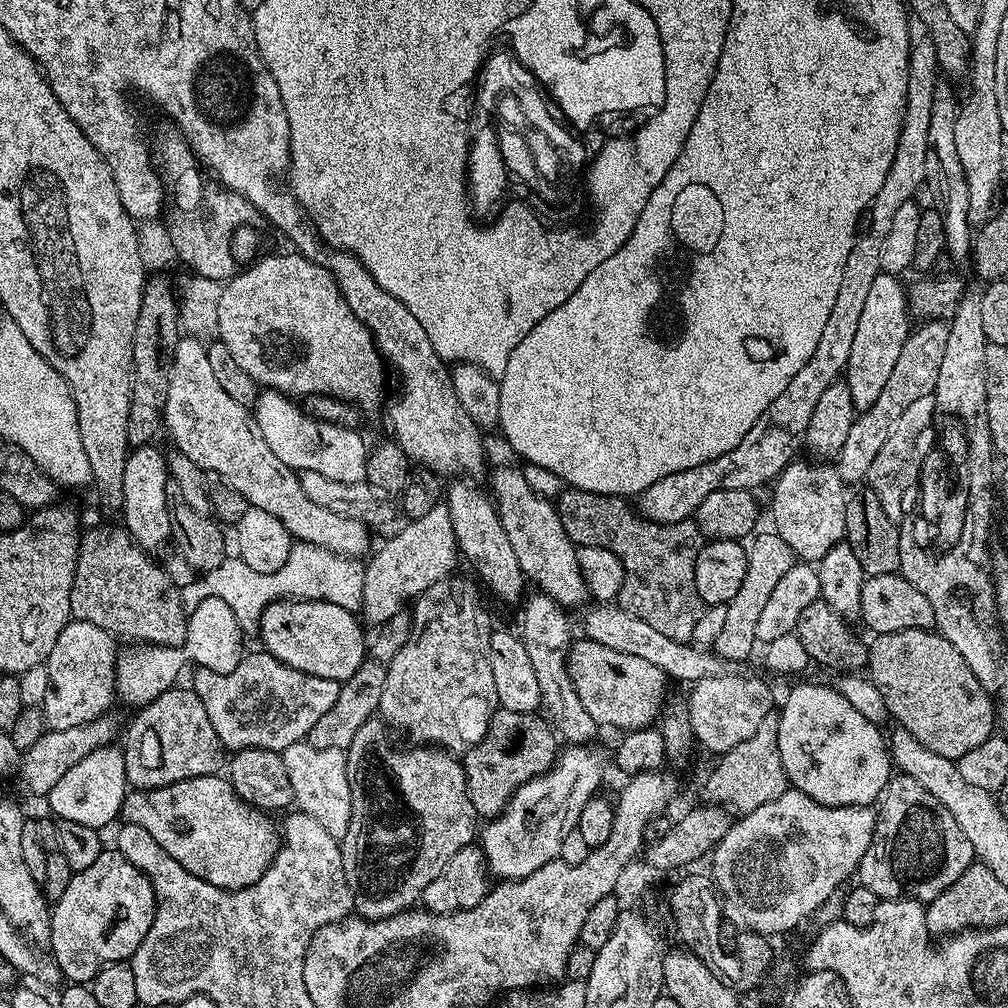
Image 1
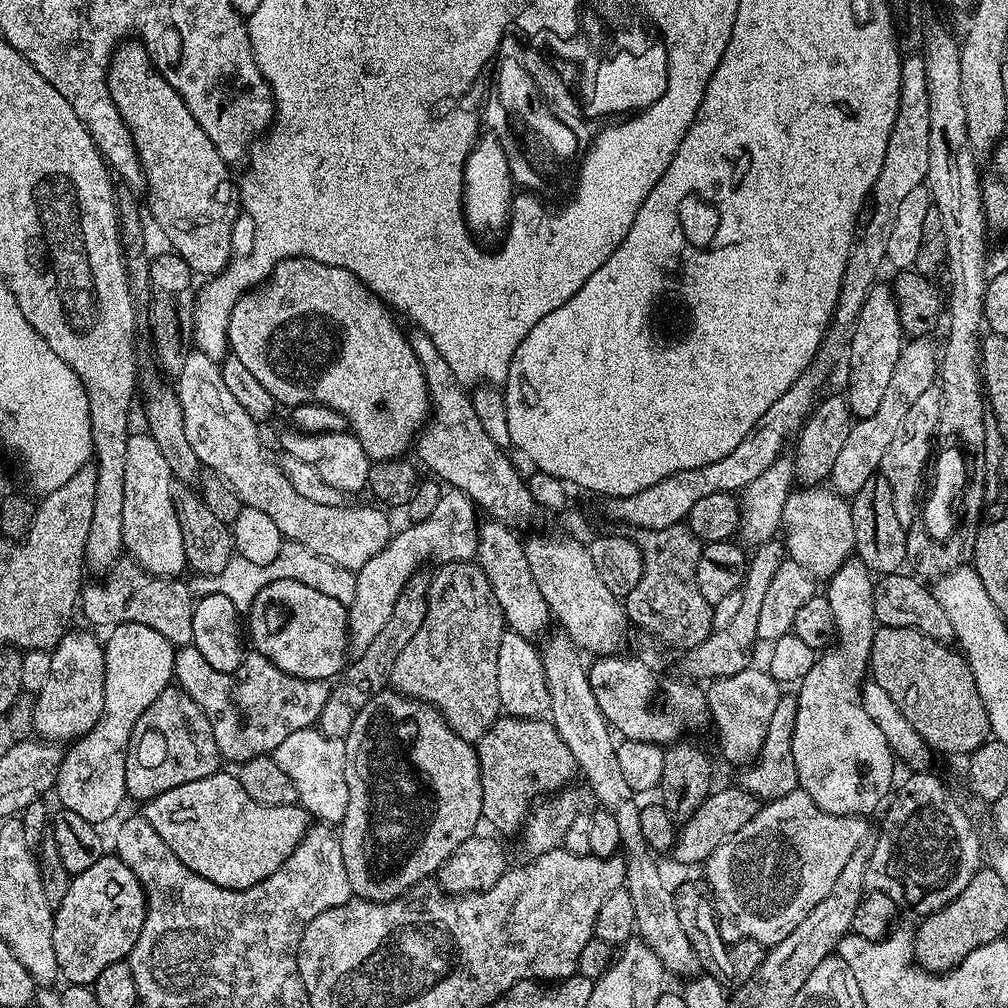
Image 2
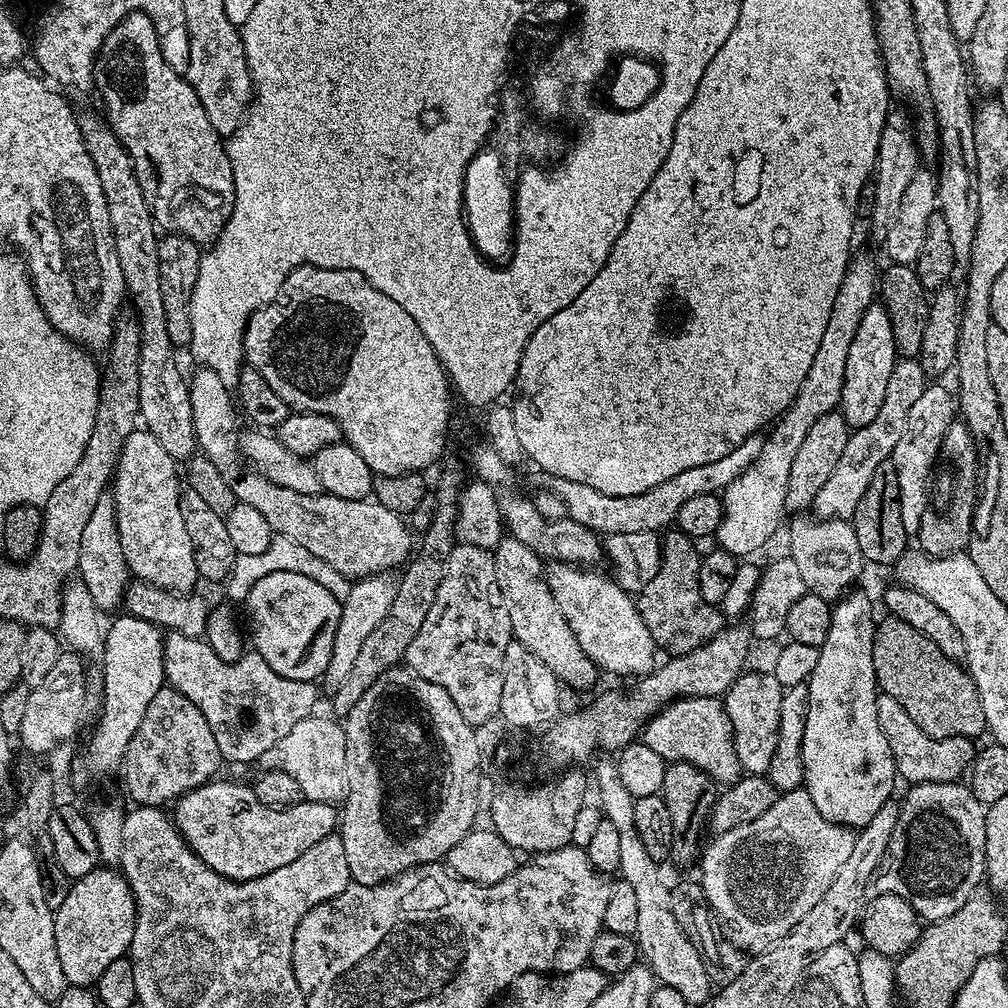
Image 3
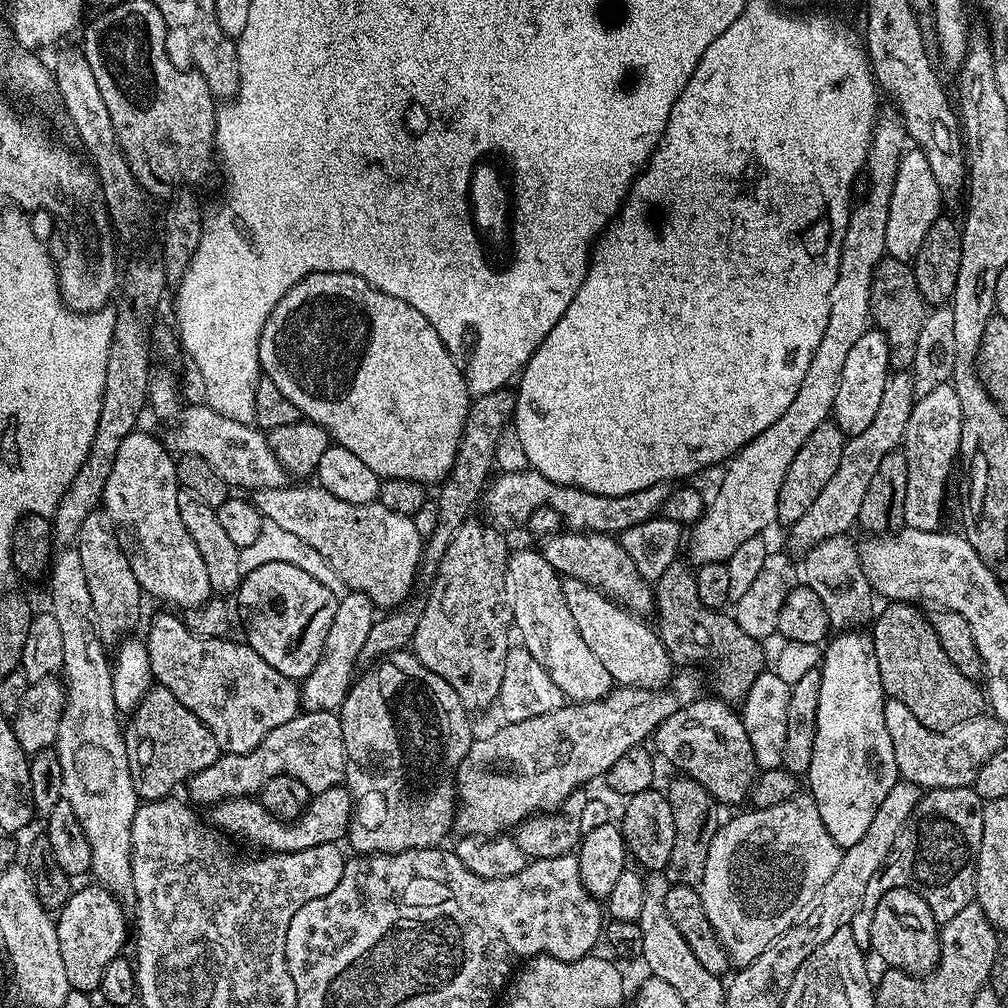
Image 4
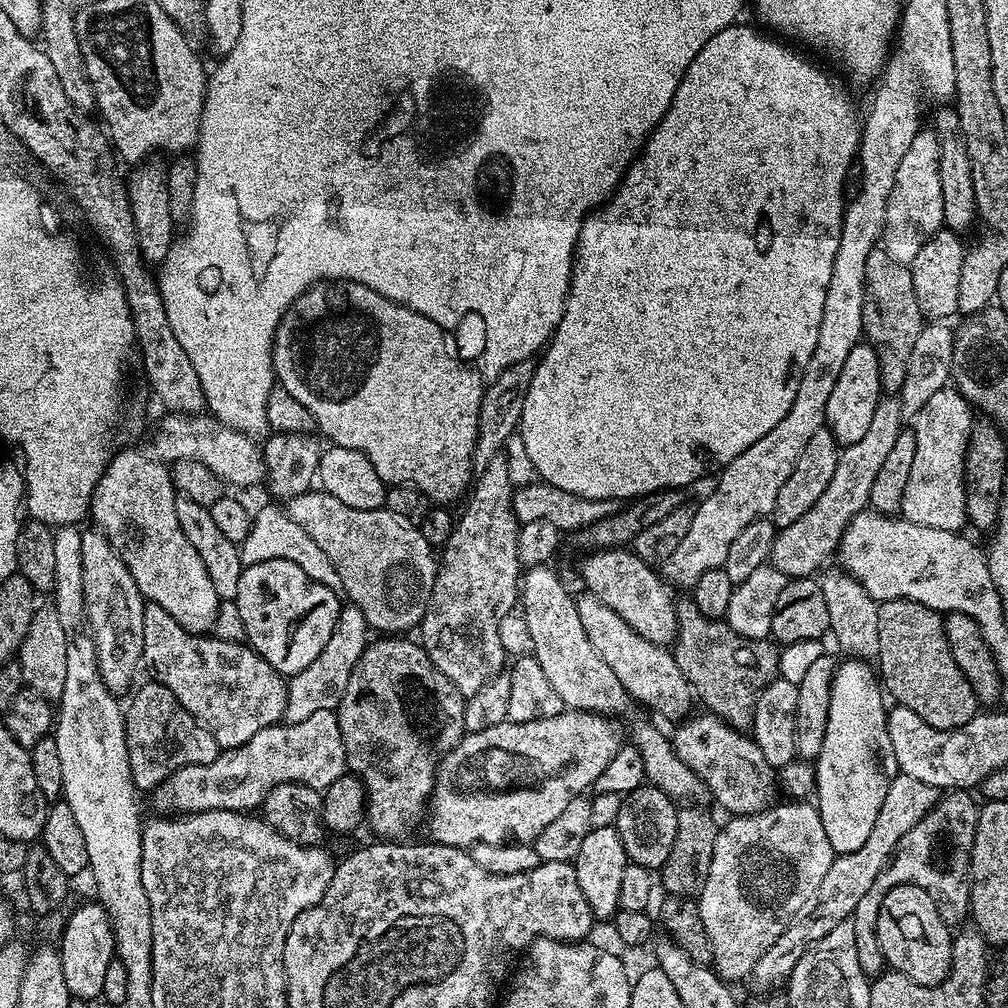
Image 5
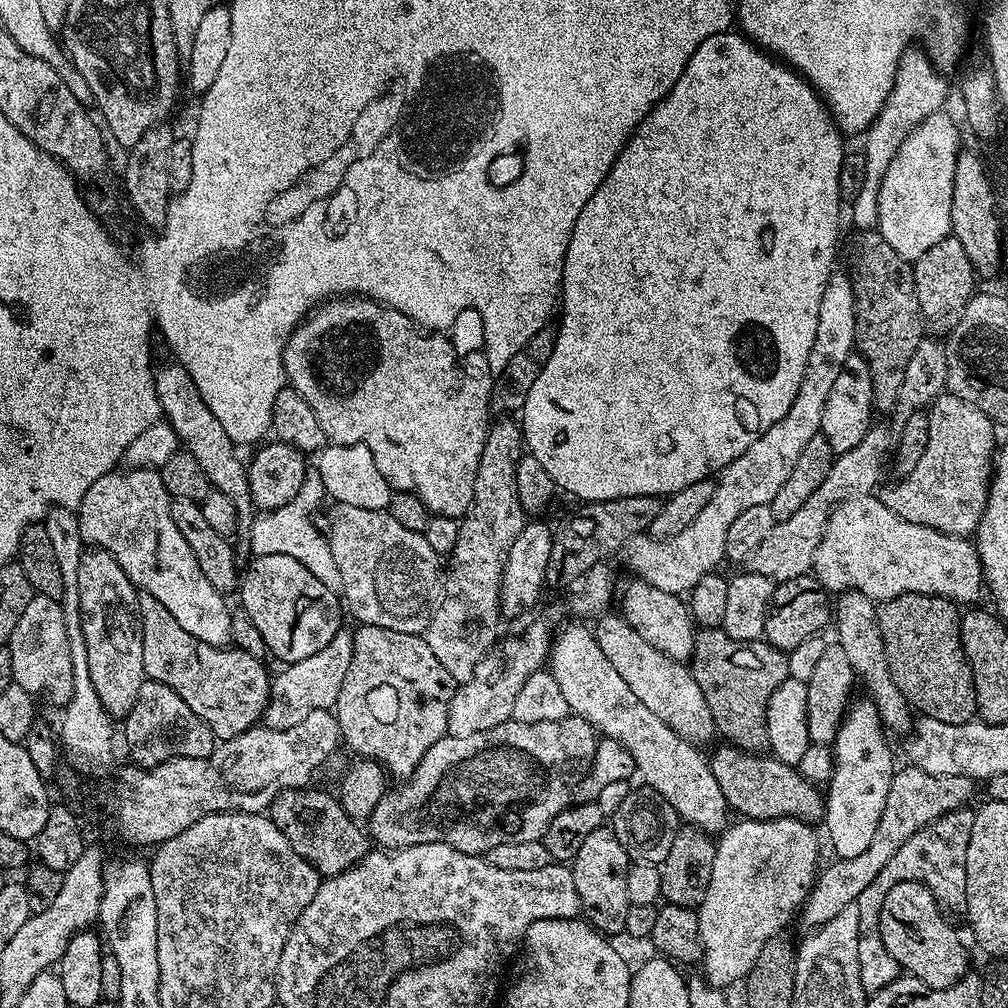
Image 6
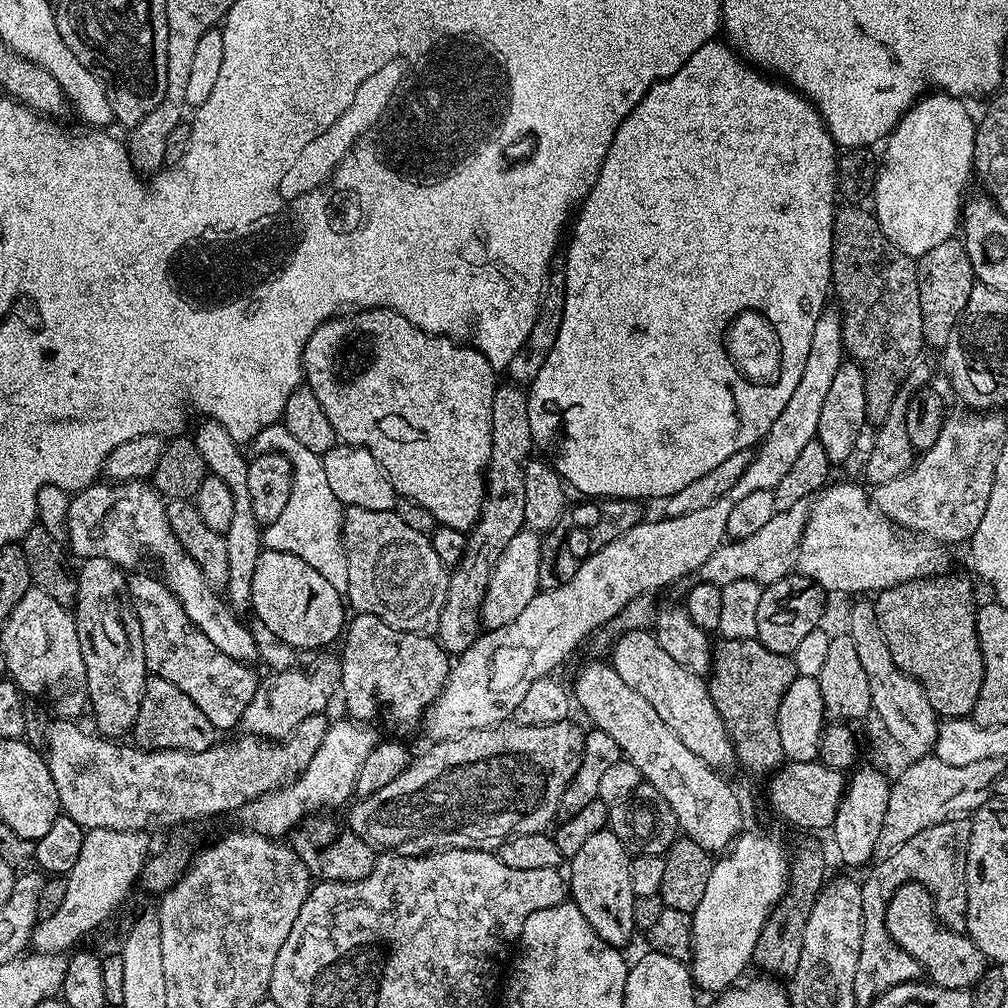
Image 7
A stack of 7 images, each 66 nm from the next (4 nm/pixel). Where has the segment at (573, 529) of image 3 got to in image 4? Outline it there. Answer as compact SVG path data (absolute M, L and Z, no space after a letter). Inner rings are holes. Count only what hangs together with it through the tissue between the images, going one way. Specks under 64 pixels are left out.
M561 530L555 532L553 536L543 537L541 544L544 545L539 545L539 552L544 555L546 562L550 562L550 566L554 566L554 570L560 573L561 577L586 582L603 596L612 597L615 603L633 614L653 611L653 585L640 577L638 566L634 566L630 554L626 554L616 536Z

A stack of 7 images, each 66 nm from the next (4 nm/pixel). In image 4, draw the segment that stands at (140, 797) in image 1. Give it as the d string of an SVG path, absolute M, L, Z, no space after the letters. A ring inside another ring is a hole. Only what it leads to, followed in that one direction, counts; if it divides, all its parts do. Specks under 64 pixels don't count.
M344 786L317 792L309 799L300 817L291 822L271 816L262 807L259 799L250 796L239 796L213 804L209 812L212 813L209 814L208 820L214 827L221 828L222 831L229 832L256 848L264 848L260 850L265 853L301 852L314 846L336 844L347 837L348 823L352 821L352 795Z

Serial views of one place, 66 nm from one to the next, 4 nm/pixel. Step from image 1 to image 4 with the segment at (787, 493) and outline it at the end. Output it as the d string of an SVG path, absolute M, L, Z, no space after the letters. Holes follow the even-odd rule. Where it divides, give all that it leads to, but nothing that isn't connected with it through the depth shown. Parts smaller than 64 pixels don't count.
M842 535L813 544L803 553L804 561L799 561L798 564L799 583L814 590L814 594L822 598L822 606L826 606L828 623L836 630L867 625L874 612L874 593L860 565L860 551L857 545L852 545L848 539L847 535Z

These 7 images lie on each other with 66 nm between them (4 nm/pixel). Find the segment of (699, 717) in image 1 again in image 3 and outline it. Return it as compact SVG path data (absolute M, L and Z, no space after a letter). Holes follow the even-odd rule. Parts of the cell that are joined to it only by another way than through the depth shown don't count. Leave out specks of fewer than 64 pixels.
M745 671L728 687L722 699L734 734L734 750L745 773L762 776L770 770L770 758L778 744L778 722L782 714L784 689L771 671Z

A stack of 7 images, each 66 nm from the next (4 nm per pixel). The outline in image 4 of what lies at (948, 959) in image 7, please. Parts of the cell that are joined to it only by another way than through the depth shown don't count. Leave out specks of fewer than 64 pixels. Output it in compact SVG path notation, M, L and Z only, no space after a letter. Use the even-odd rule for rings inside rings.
M901 886L882 894L870 922L871 951L877 952L890 968L901 968L904 972L927 974L940 961L940 928L938 916L916 893L912 886Z

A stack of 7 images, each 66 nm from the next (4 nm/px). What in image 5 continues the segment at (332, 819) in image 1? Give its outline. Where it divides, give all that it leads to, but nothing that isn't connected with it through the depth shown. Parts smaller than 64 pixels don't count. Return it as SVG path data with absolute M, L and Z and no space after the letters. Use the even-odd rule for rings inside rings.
M318 710L314 714L310 714L310 718L305 718L303 722L294 722L293 724L271 724L266 730L258 730L258 734L254 734L254 738L250 738L250 742L246 742L237 748L226 748L221 751L220 755L214 758L214 762L206 762L198 766L182 766L182 770L178 770L174 774L170 774L167 780L155 789L156 804L161 808L164 814L191 814L194 812L209 812L210 810L226 810L227 812L243 813L245 810L256 810L261 807L266 798L266 794L270 794L270 790L274 790L274 786L282 786L283 784L305 784L307 788L317 790L326 790L339 777L345 775L348 766L346 758L346 750L342 742L342 730L338 726L338 718L335 711L327 712L326 710Z

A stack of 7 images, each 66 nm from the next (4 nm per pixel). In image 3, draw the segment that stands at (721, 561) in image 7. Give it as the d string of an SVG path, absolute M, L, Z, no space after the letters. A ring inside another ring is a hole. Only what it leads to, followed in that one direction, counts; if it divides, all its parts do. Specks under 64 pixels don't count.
M897 359L890 374L890 383L886 385L886 398L882 398L882 407L878 409L874 422L855 429L849 435L846 446L842 449L842 459L838 461L838 466L834 466L834 474L830 474L826 486L818 490L818 498L811 507L817 517L851 521L854 510L858 510L862 494L866 494L866 486L870 486L870 478L874 478L874 470L878 470L878 466L885 464L891 457L894 446L898 446L898 438L902 438L911 406L929 384L929 377L925 375L919 359Z

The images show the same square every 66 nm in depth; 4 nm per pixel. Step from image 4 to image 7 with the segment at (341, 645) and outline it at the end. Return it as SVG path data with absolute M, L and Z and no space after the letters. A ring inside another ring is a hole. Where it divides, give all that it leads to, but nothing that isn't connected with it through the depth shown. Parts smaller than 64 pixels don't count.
M332 658L332 660L320 660L313 666L312 672L303 672L303 667L297 666L288 672L267 673L268 677L261 679L254 690L254 698L250 698L250 706L246 706L246 714L242 714L240 724L243 731L249 736L263 736L265 740L284 740L294 729L302 722L306 722L306 718L323 713L324 707L328 704L328 699L332 695L337 695L338 685L340 683L340 661Z

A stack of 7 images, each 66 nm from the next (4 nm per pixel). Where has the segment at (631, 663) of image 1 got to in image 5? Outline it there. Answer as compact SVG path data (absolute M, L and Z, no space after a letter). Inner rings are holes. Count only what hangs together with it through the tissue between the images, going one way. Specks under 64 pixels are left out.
M689 715L683 722L677 723L676 733L671 733L670 739L676 756L682 758L682 762L686 762L686 766L690 766L694 774L698 774L698 778L706 786L707 793L710 796L712 794L713 798L728 811L728 814L749 816L771 808L778 796L778 772L770 766L770 762L766 762L766 758L762 758L762 750L758 750L756 741L751 735L725 724L719 716L696 715Z

